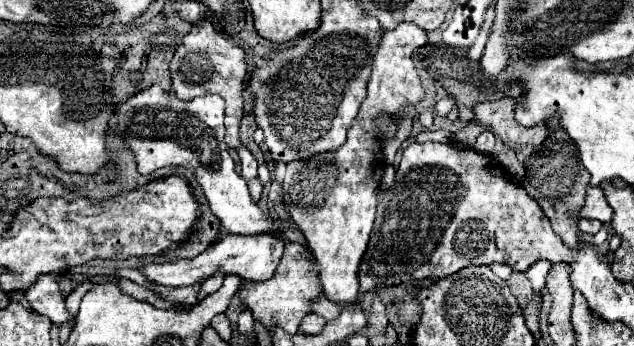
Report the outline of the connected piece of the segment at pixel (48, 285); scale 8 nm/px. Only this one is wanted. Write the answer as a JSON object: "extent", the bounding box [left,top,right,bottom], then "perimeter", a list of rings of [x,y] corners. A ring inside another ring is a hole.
{"extent":[18,275,74,325],"perimeter":[[[40,275],[36,283],[32,283],[28,289],[18,293],[22,295],[24,301],[30,303],[34,311],[46,315],[52,323],[56,325],[62,325],[66,321],[74,323],[74,317],[70,317],[64,307],[64,295],[60,293],[52,275]]]}

